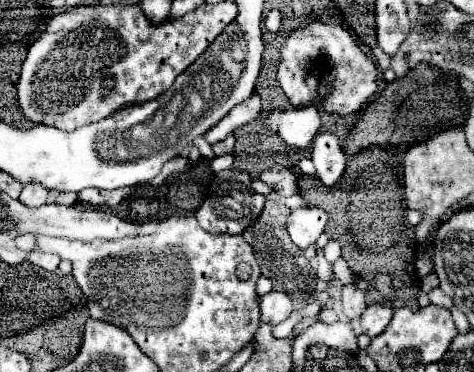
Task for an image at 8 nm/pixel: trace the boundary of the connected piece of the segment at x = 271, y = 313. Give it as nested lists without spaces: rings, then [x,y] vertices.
[[[268,292],[260,298],[260,320],[266,324],[280,324],[292,312],[292,302],[284,292]]]

